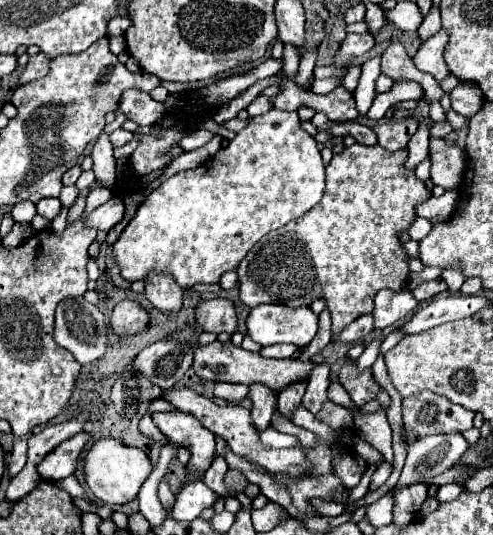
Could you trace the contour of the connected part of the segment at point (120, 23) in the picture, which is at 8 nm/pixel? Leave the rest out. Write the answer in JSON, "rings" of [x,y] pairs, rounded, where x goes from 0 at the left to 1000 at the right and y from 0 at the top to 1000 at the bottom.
{"rings":[[[231,32],[231,39],[223,39],[219,47],[219,65],[247,65],[260,50],[264,50],[260,32]]]}

